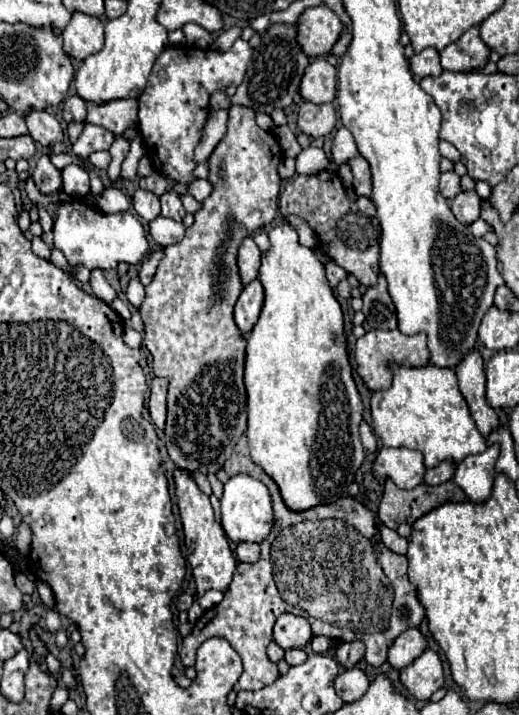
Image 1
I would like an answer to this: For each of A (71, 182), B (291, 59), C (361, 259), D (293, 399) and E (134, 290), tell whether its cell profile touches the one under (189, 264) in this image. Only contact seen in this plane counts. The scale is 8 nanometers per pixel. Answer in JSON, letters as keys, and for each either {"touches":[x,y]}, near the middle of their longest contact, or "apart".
{"A":"apart","B":{"touches":[244,106]},"C":{"touches":[278,197]},"D":{"touches":[244,386]},"E":{"touches":[143,299]}}

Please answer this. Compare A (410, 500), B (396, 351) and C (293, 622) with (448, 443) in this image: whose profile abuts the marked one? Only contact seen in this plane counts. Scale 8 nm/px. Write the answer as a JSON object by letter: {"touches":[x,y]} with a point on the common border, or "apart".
{"A":"apart","B":{"touches":[392,374]},"C":"apart"}

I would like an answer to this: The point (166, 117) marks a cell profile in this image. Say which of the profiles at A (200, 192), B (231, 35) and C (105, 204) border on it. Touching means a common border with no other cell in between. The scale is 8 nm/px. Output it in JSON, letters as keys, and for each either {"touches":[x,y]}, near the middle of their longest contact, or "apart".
{"A":{"touches":[190,184]},"B":{"touches":[224,50]},"C":"apart"}

